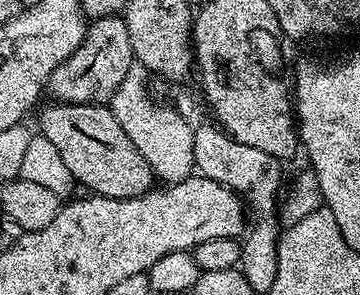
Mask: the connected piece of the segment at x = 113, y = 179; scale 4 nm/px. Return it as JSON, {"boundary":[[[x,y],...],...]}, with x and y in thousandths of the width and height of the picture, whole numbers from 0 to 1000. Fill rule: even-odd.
{"boundary":[[[172,349],[142,353],[111,390],[108,454],[150,505],[161,505],[183,573],[194,573],[200,603],[225,637],[258,661],[292,661],[319,675],[383,668],[422,644],[428,597],[406,532],[383,519],[372,478],[350,464],[350,437],[328,424],[308,359],[272,349]]]}

